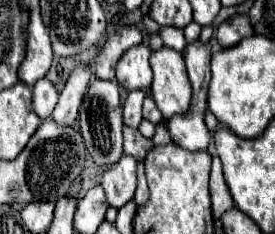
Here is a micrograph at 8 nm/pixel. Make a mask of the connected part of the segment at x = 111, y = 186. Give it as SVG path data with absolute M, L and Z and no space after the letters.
M123 156L111 170L103 174L101 186L105 188L107 200L113 208L125 206L137 188L137 160L131 156Z

